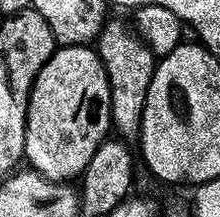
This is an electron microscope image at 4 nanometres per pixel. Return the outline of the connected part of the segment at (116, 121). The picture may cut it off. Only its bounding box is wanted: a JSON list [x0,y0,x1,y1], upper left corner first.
[97,17,157,141]

